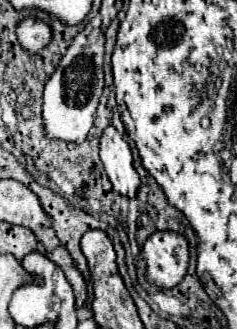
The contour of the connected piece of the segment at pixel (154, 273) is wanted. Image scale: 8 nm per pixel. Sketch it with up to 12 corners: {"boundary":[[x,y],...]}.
{"boundary":[[153,233],[143,245],[147,281],[173,289],[187,273],[179,233]]}

